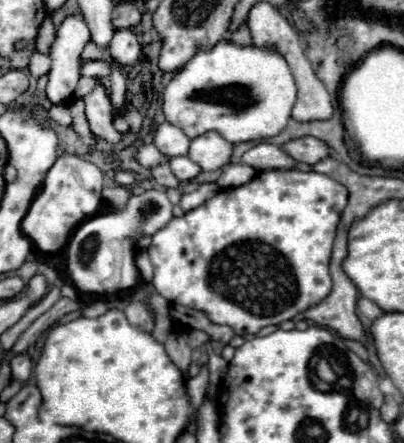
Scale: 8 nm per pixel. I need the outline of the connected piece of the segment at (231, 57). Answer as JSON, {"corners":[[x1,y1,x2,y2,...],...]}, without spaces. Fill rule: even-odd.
{"corners":[[221,40,211,48,199,48,195,56,185,62,179,72,163,90,163,114,167,122,181,128,189,138,197,138,209,130,221,134,227,142,251,142,277,136,291,118,291,108,295,104,295,82,287,60,279,54,275,46,259,48,255,44,239,46,231,40]]}

